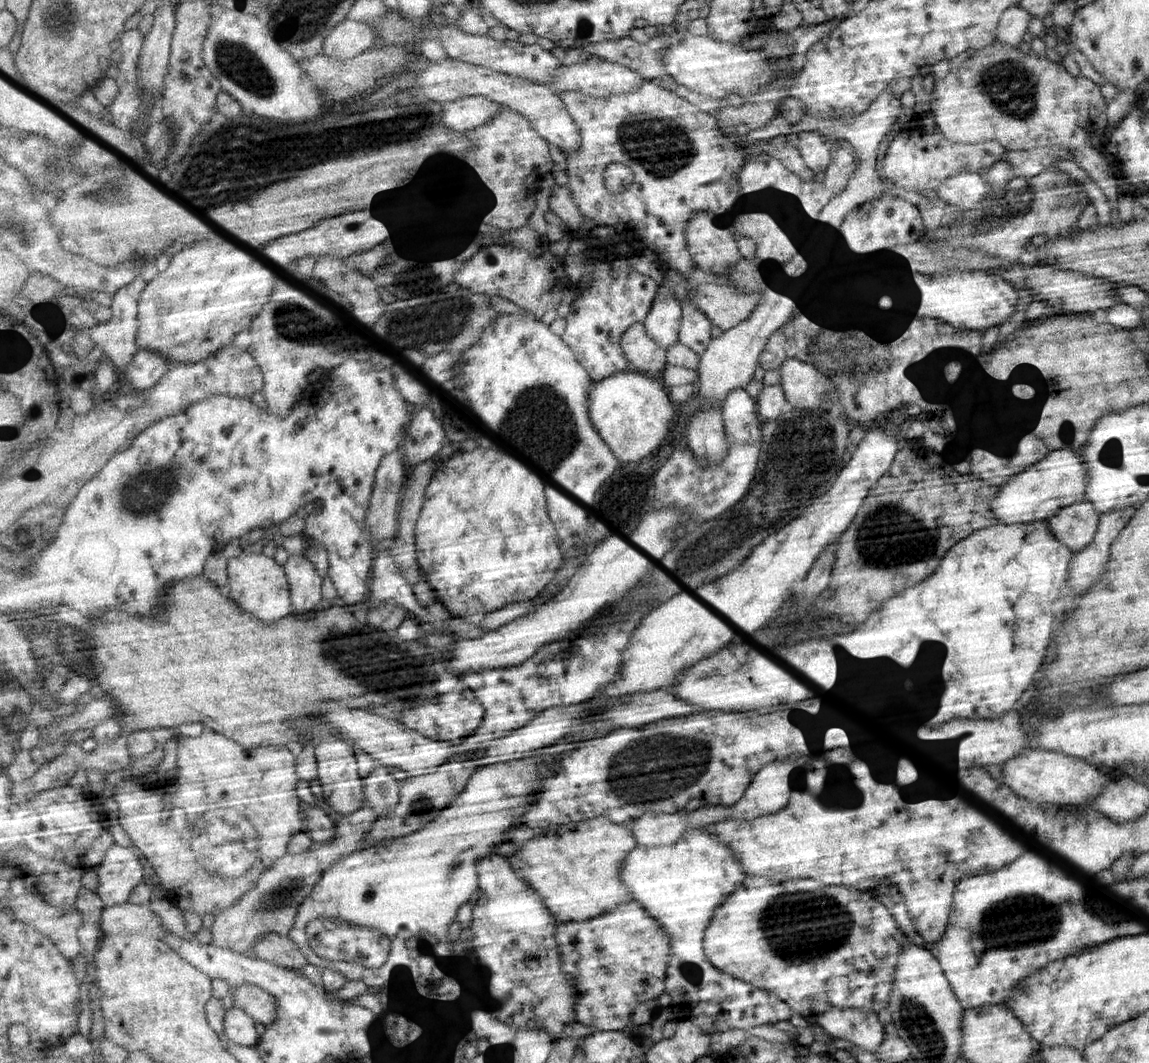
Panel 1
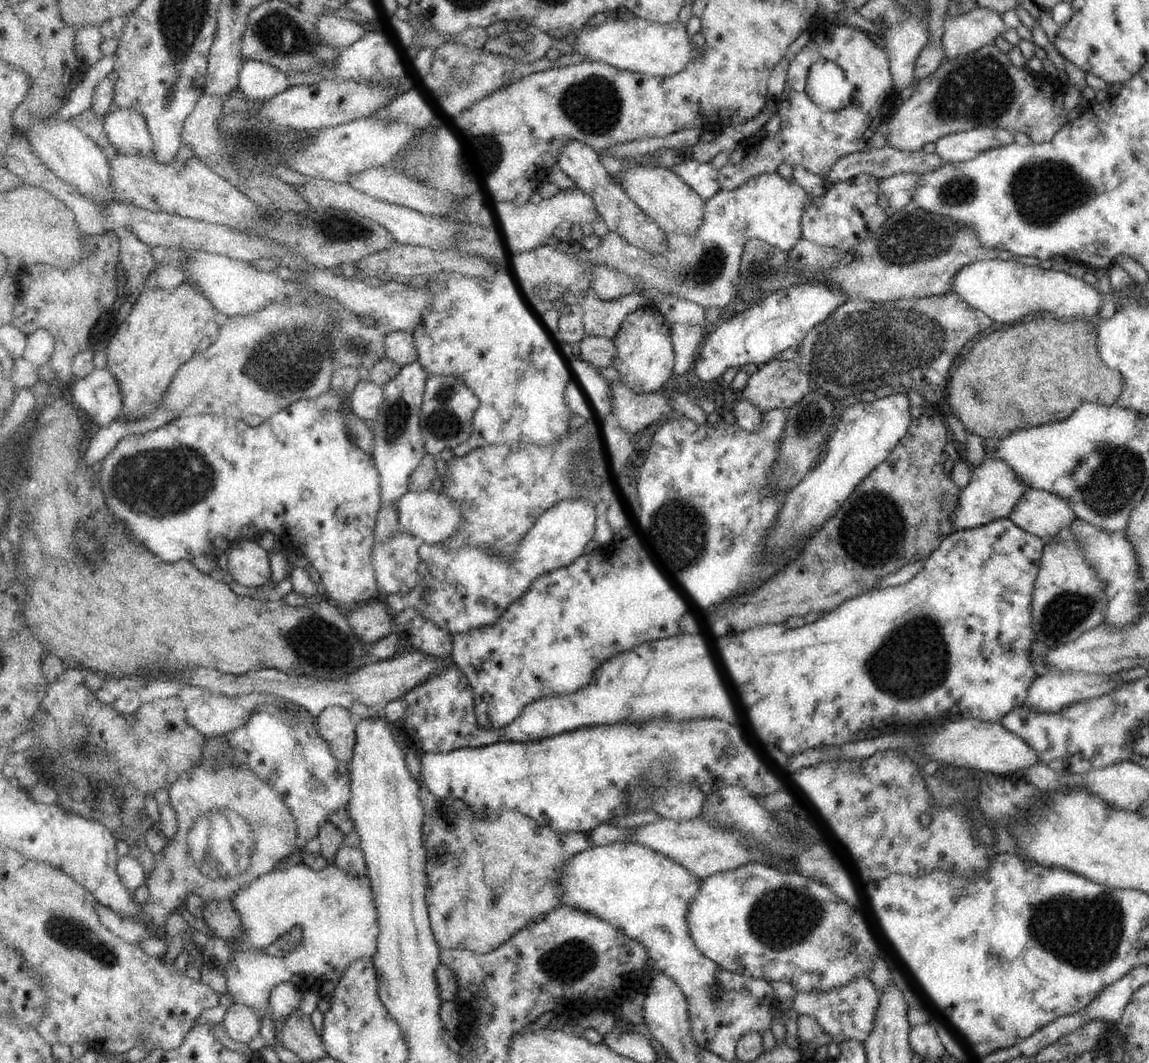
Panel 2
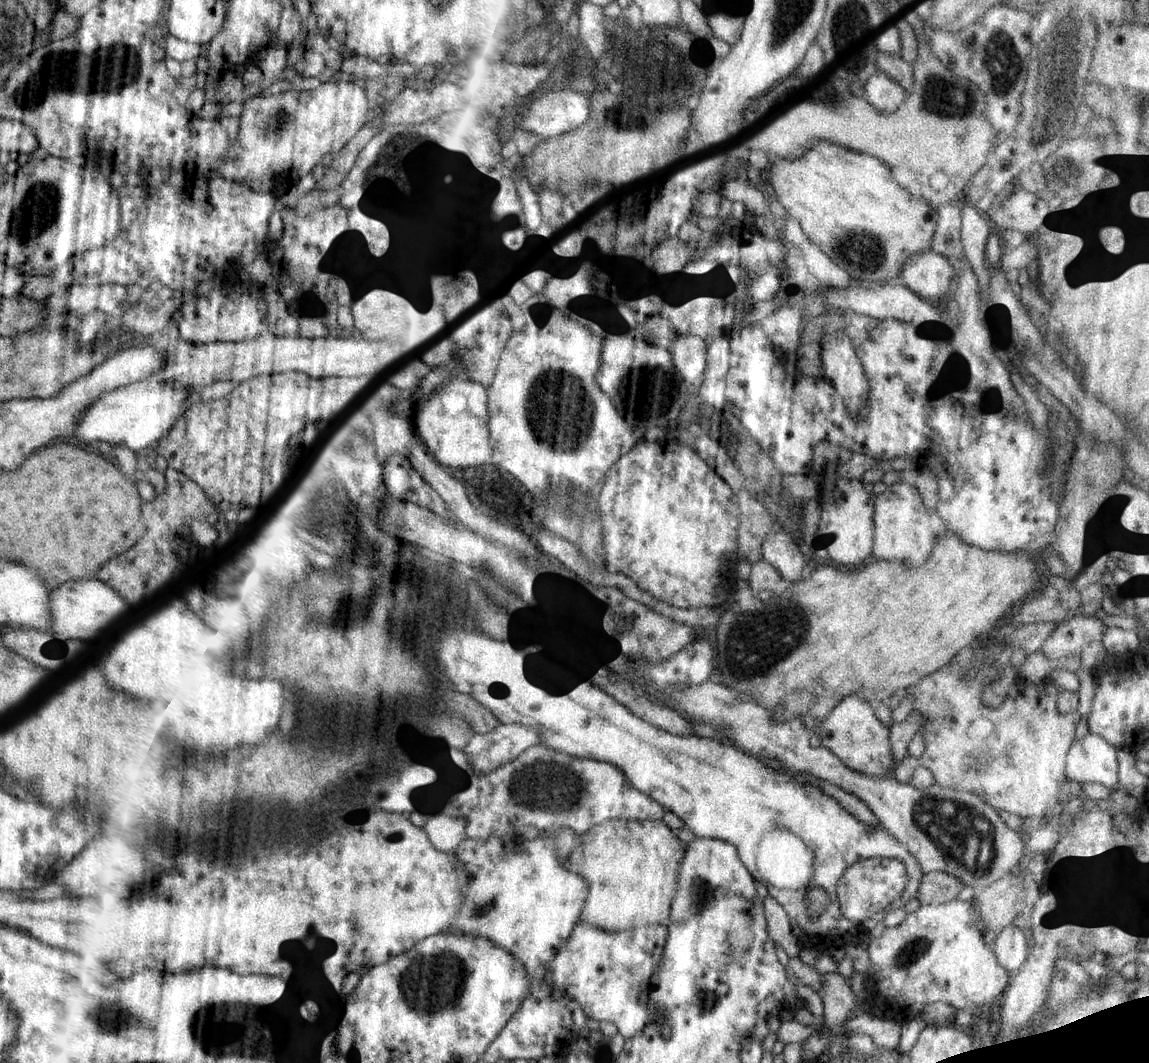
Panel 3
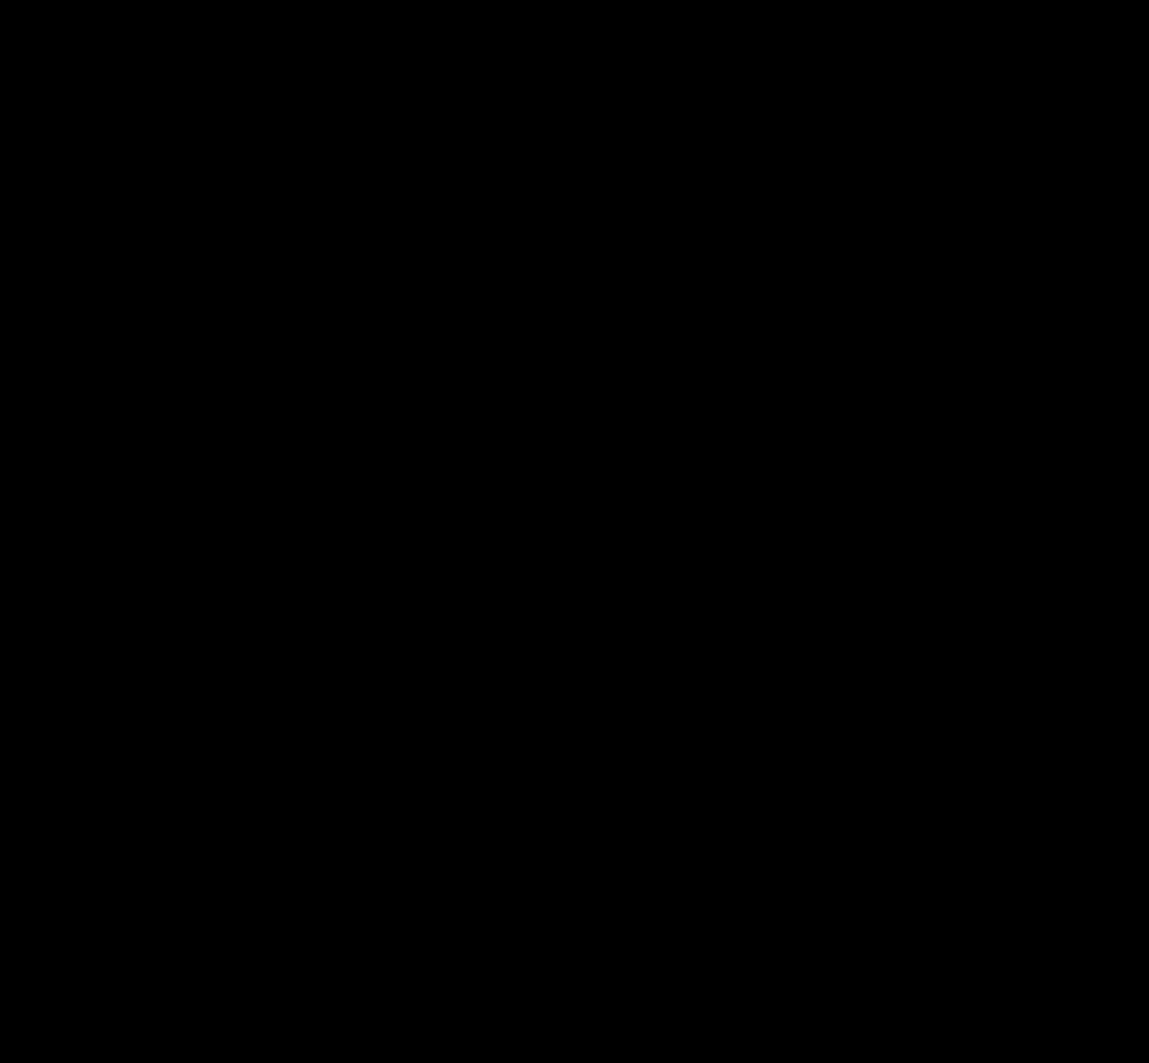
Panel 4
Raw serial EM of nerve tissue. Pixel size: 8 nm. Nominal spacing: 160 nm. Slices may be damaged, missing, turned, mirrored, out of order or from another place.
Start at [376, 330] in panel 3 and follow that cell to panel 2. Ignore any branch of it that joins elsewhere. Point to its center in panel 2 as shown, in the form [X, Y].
[674, 205]

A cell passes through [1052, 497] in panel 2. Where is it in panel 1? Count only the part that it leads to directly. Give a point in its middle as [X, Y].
[1075, 526]

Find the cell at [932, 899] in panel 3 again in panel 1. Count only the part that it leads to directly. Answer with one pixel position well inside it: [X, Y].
[283, 950]

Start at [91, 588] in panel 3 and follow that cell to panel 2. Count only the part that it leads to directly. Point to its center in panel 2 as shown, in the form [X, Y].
[994, 490]

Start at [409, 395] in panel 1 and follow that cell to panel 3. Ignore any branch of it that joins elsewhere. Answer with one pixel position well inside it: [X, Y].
[686, 355]

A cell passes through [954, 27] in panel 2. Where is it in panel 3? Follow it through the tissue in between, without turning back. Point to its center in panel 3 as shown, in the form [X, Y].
[5, 134]

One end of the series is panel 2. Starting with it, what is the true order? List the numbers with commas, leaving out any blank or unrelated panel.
2, 1, 3

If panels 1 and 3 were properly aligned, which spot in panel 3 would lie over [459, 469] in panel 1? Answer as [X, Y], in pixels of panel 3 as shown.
[677, 454]

